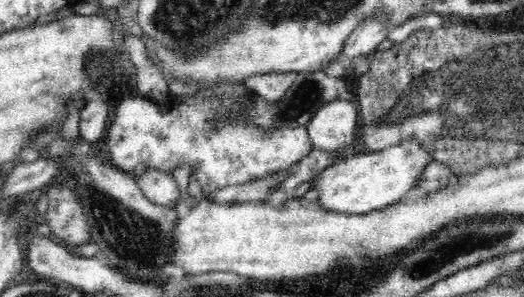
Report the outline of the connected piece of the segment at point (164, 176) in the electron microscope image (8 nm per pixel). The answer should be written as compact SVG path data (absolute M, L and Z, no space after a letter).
M147 168L136 182L153 203L169 206L179 199L179 185L169 172Z

